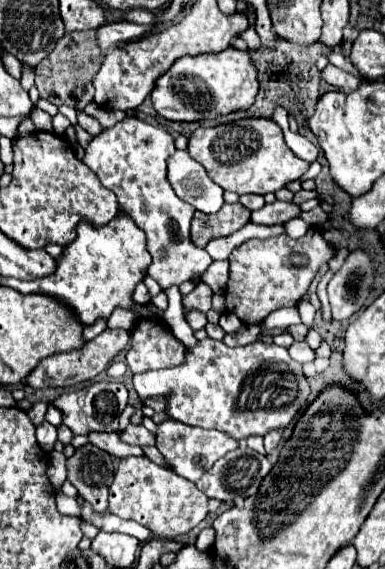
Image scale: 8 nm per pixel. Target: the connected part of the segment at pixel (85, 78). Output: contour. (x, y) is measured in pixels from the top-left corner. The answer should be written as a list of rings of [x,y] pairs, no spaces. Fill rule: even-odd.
[[[74,31],[66,33],[64,39],[54,47],[54,51],[36,65],[36,87],[42,99],[48,99],[56,107],[68,105],[74,109],[84,109],[94,99],[92,77],[100,69],[104,55],[96,43],[96,31]]]

